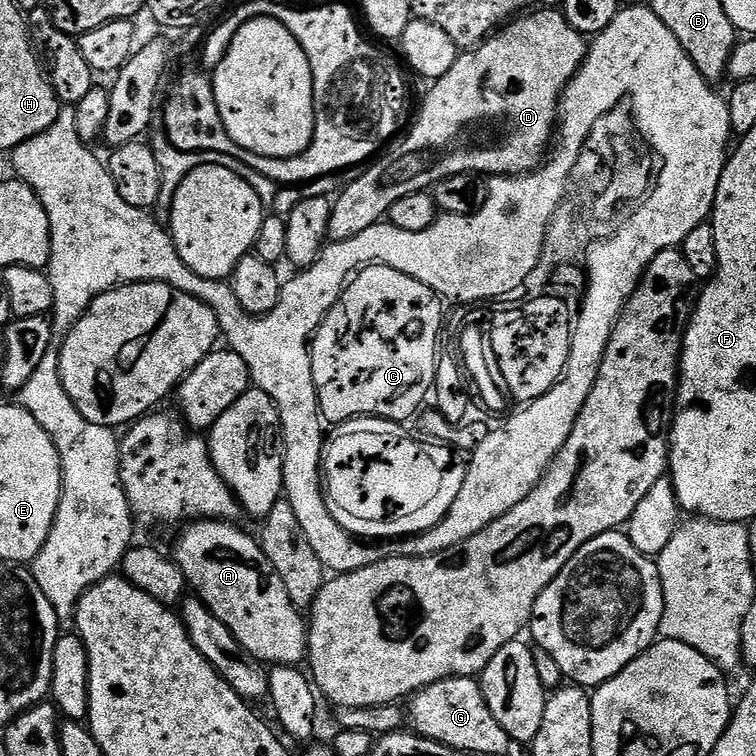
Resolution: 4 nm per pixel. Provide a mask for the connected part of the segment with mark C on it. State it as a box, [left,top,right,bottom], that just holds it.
[311,265,443,426]

